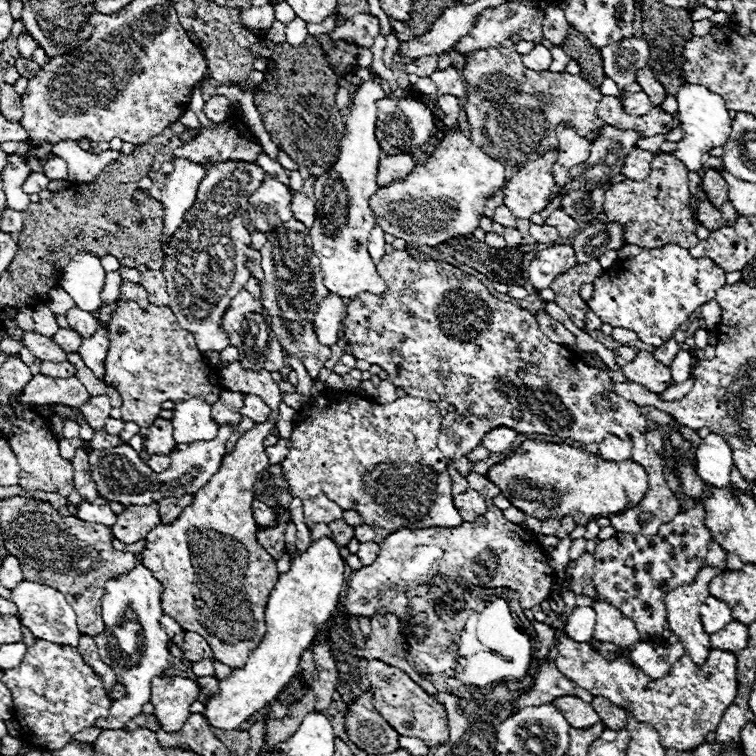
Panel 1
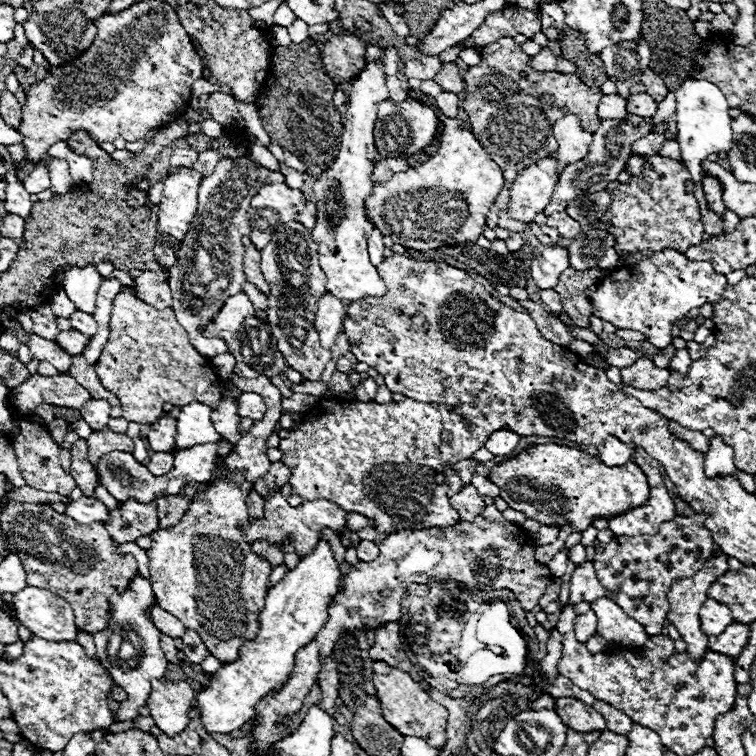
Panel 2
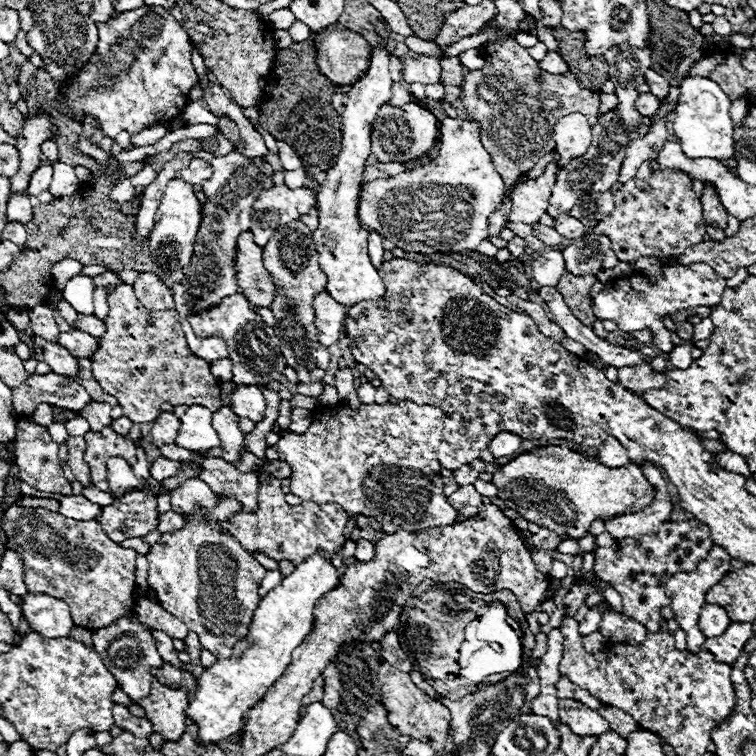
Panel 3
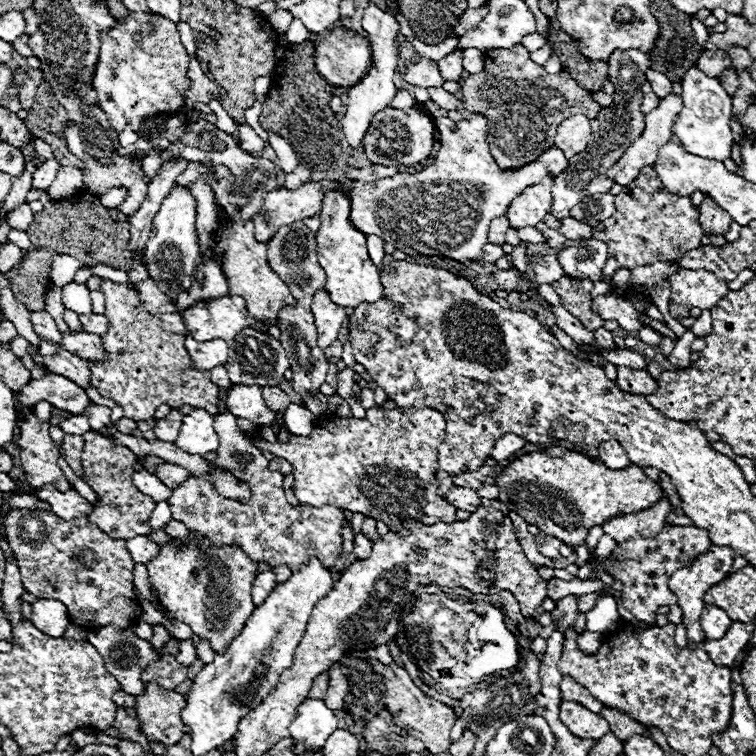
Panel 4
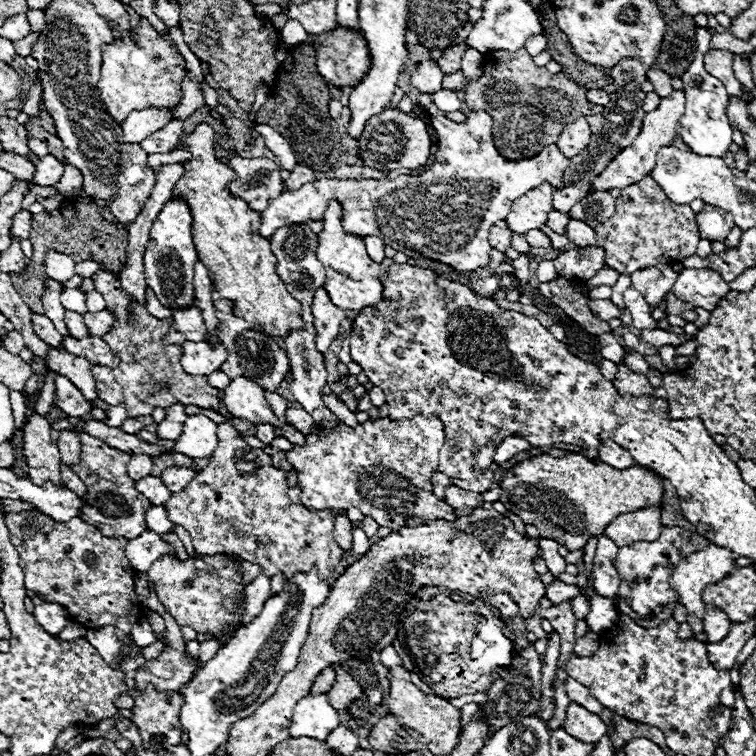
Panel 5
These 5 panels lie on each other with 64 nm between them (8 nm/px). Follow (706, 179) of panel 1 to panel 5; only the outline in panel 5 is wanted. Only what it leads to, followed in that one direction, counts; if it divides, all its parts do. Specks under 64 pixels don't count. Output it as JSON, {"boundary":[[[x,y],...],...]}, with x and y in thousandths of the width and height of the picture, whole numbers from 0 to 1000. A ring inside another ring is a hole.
{"boundary":[[[931,270],[931,275],[923,280],[923,302],[926,302],[926,315],[934,315],[939,320],[944,317],[958,317],[960,310],[968,304],[971,291],[963,286],[963,280]]]}

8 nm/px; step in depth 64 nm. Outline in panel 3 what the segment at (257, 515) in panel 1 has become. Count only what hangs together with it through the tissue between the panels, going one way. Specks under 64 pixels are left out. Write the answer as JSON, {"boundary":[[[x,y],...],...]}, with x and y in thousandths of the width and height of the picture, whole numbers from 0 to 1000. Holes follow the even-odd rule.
{"boundary":[[[275,606],[270,611],[270,630],[265,630],[283,651],[299,651],[312,656],[323,675],[341,675],[341,632],[336,627],[323,627],[307,614],[299,614],[294,606]]]}

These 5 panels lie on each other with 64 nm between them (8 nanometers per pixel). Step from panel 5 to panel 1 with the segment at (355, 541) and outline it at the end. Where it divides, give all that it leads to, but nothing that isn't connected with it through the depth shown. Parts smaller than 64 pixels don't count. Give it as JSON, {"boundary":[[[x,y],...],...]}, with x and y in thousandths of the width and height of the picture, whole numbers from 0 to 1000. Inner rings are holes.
{"boundary":[[[479,717],[476,728],[474,728],[474,738],[479,741],[481,749],[487,749],[500,738],[500,728],[503,728],[503,722],[497,717]]]}

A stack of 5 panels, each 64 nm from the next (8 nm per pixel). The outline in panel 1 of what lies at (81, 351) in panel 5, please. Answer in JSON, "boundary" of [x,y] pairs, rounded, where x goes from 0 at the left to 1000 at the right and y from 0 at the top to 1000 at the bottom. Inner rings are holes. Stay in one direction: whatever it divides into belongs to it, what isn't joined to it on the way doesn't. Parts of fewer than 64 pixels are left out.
{"boundary":[[[77,434],[77,439],[69,444],[69,450],[74,450],[74,455],[79,455],[79,460],[85,460],[85,466],[103,466],[103,460],[108,455],[106,442],[93,434]]]}

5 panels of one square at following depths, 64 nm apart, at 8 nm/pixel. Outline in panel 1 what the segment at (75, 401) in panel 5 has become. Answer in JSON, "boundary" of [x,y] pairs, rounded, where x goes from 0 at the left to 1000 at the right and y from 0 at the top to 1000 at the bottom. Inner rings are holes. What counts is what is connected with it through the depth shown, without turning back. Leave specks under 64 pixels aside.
{"boundary":[[[48,495],[26,524],[32,540],[45,540],[53,534],[85,534],[103,540],[119,526],[114,511],[101,500],[69,500],[58,495]]]}

